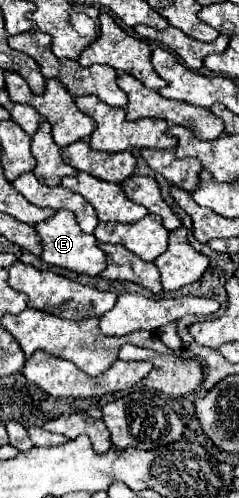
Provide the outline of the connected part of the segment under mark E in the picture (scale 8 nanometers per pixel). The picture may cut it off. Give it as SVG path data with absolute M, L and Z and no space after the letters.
M56 210L52 218L40 222L34 226L36 234L42 240L42 260L52 264L52 266L60 266L60 268L68 268L80 274L88 274L88 276L98 276L104 266L106 266L106 254L98 248L96 238L92 234L84 234L76 222L76 216L68 210Z

